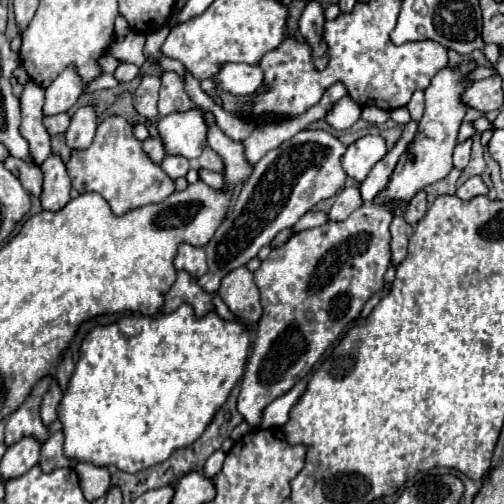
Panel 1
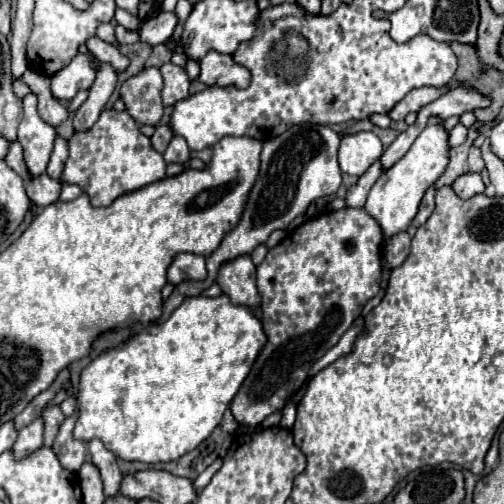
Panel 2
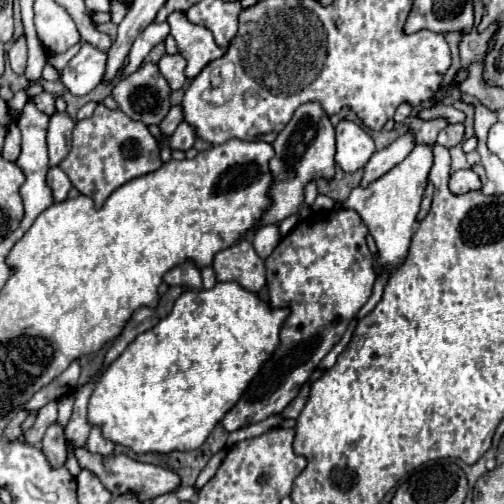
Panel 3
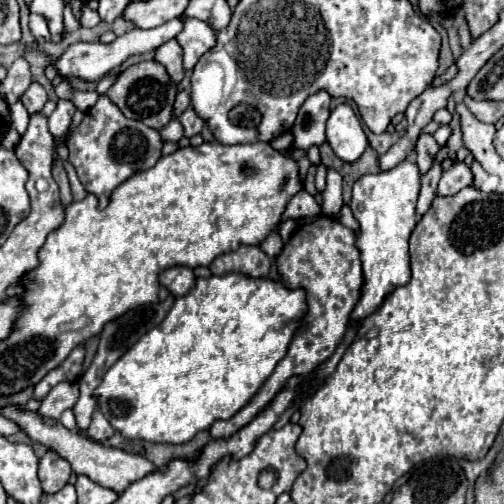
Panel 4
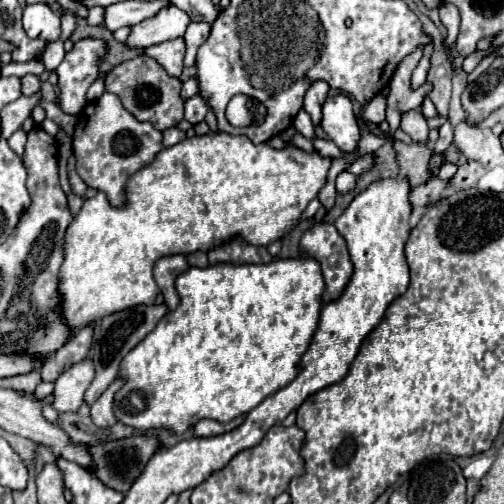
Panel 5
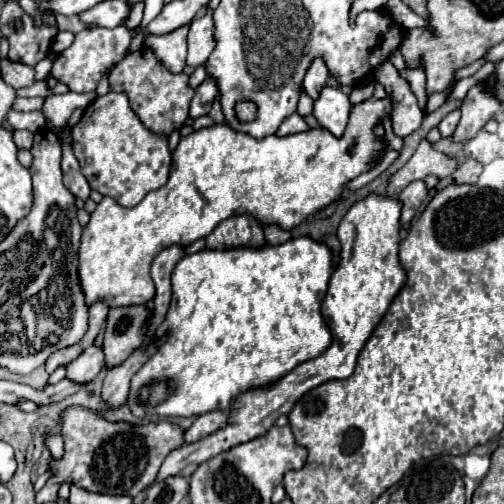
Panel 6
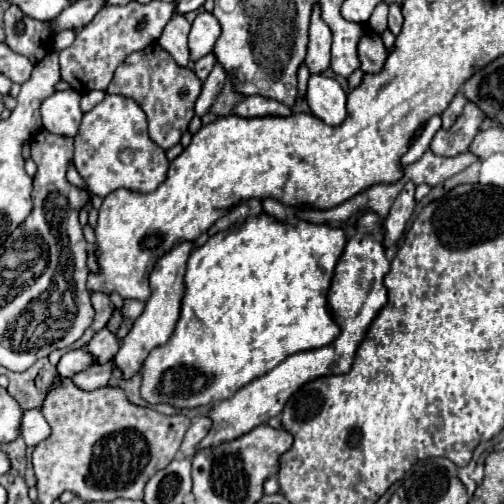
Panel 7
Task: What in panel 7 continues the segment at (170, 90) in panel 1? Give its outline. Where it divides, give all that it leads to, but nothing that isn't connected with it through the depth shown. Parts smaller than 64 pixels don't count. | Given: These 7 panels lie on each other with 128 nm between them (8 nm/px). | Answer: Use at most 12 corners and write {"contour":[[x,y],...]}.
{"contour":[[174,16],[162,30],[158,44],[188,66],[190,22]]}

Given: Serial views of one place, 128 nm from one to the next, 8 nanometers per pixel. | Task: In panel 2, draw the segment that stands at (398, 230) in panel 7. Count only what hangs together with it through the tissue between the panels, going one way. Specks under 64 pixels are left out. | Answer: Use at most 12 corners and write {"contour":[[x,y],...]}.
{"contour":[[462,174],[452,190],[458,198],[484,192],[480,174]]}

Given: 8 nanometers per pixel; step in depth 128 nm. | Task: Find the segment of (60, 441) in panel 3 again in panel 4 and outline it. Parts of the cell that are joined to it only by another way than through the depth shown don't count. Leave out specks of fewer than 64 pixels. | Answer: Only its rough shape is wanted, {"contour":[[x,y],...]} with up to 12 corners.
{"contour":[[48,450],[38,476],[46,492],[58,492],[70,478],[70,464]]}

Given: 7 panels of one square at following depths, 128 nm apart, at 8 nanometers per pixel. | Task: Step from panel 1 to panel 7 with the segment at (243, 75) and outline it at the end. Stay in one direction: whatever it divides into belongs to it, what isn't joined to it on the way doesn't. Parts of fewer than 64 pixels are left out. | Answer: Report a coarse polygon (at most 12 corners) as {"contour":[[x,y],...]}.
{"contour":[[210,12],[192,22],[190,60],[210,54],[220,24]]}

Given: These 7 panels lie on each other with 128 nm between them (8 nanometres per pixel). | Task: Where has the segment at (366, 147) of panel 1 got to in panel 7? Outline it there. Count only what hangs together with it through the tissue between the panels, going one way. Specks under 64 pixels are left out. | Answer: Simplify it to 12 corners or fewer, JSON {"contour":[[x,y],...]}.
{"contour":[[310,76],[306,102],[328,126],[346,118],[346,92],[334,78]]}

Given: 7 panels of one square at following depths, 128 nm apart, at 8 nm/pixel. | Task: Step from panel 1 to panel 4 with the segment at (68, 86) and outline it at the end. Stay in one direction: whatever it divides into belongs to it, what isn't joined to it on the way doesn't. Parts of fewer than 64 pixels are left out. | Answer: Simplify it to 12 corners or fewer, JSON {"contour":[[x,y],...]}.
{"contour":[[182,22],[136,28],[110,44],[80,42],[58,58],[58,72],[98,82],[128,56],[172,40]]}

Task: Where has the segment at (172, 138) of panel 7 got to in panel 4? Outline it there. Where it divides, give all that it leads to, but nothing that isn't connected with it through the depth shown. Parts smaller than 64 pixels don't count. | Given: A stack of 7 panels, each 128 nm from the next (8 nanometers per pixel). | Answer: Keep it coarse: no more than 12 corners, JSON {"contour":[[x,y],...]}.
{"contour":[[156,60],[126,68],[106,94],[126,118],[160,130],[176,84]]}

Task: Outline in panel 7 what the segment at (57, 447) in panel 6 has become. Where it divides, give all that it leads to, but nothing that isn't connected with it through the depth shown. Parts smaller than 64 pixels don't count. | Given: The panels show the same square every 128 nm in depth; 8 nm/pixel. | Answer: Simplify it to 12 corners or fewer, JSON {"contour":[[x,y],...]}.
{"contour":[[38,410],[22,418],[22,436],[30,448],[50,436],[50,426]]}

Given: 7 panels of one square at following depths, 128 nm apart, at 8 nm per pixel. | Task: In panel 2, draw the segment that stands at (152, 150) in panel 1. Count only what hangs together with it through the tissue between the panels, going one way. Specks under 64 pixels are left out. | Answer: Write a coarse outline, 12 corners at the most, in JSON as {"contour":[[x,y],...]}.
{"contour":[[158,126],[150,138],[152,148],[160,154],[172,140],[170,126]]}

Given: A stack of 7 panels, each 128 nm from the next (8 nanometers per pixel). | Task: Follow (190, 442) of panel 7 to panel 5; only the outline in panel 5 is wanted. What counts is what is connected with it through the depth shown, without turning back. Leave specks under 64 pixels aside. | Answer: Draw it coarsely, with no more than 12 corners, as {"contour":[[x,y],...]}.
{"contour":[[244,416],[226,424],[204,418],[194,426],[196,436],[218,436],[238,428]]}

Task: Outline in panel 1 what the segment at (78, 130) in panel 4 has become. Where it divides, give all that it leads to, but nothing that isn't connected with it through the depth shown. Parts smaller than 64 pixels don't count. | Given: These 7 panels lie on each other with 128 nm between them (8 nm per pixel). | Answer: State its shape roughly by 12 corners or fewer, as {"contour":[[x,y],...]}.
{"contour":[[120,116],[66,164],[122,216],[176,188]]}

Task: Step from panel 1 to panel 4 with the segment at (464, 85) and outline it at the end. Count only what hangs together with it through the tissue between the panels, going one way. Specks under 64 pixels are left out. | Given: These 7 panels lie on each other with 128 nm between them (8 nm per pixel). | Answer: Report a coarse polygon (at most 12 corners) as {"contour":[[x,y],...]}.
{"contour":[[414,158],[354,182],[362,296],[352,320],[408,284]]}

